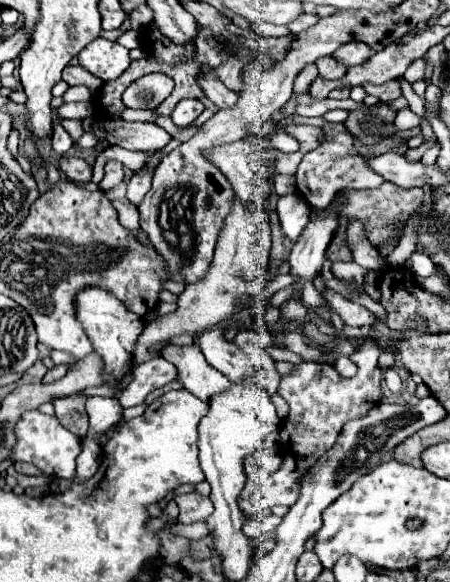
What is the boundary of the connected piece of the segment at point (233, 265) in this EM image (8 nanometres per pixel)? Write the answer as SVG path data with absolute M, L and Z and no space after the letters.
M238 196L232 200L232 210L226 216L226 224L218 234L218 244L214 250L214 264L210 264L210 272L206 272L206 280L202 284L190 284L178 296L178 310L174 314L162 316L148 324L138 338L138 346L134 352L134 364L154 358L150 346L162 342L170 336L178 334L194 334L206 328L212 328L220 322L226 322L234 312L238 312L238 298L252 298L254 292L262 292L267 283L268 256L270 256L270 202L262 204L262 208L254 208L254 204L242 204Z

